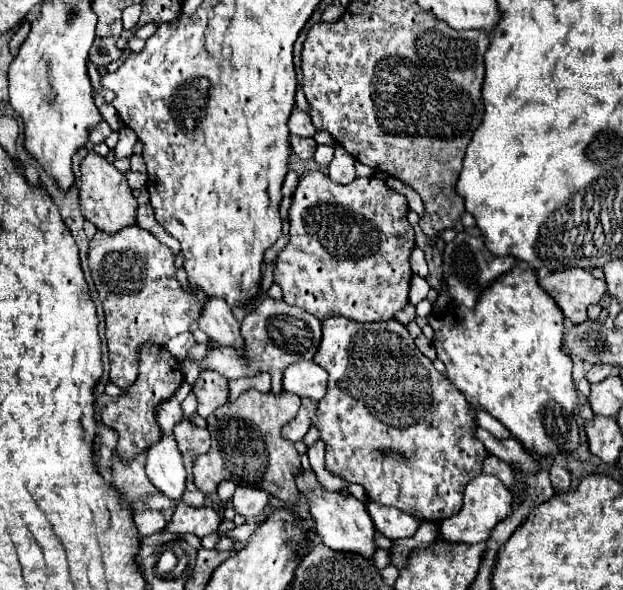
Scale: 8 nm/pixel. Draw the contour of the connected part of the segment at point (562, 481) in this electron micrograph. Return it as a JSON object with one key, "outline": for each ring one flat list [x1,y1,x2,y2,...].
{"outline":[[553,464,553,466,549,468,549,476,555,493,567,492,570,490,571,478,569,478,567,469,561,468,561,466,557,466,557,464]]}

